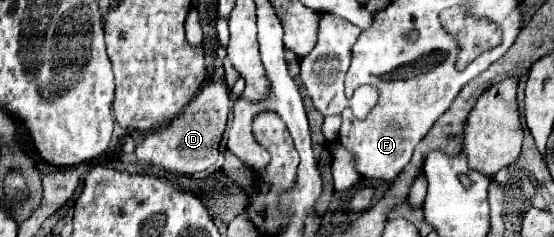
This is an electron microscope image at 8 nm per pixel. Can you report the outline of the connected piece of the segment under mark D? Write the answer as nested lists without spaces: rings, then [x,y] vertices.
[[[206,82],[196,98],[178,114],[178,118],[168,128],[148,134],[144,142],[136,146],[136,156],[154,168],[162,168],[178,176],[190,176],[210,168],[218,160],[218,144],[222,140],[230,108],[232,102],[226,86]]]

